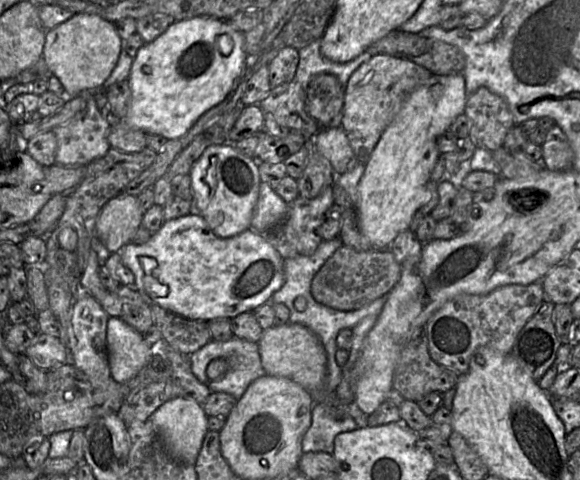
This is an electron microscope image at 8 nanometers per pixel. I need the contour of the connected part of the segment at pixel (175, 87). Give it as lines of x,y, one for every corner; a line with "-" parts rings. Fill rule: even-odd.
195,17
182,21
175,21
163,34
157,37
154,41
144,44
138,51
136,57
133,59
132,67
128,77
131,89
130,105
124,119
116,121
123,121
131,128
139,129
149,134
160,135
168,140
179,138
193,126
193,124
201,115
224,100
224,98
232,89
235,81
245,71
248,65
248,58
249,56
244,49
244,33
230,26
225,20
220,20
213,17

